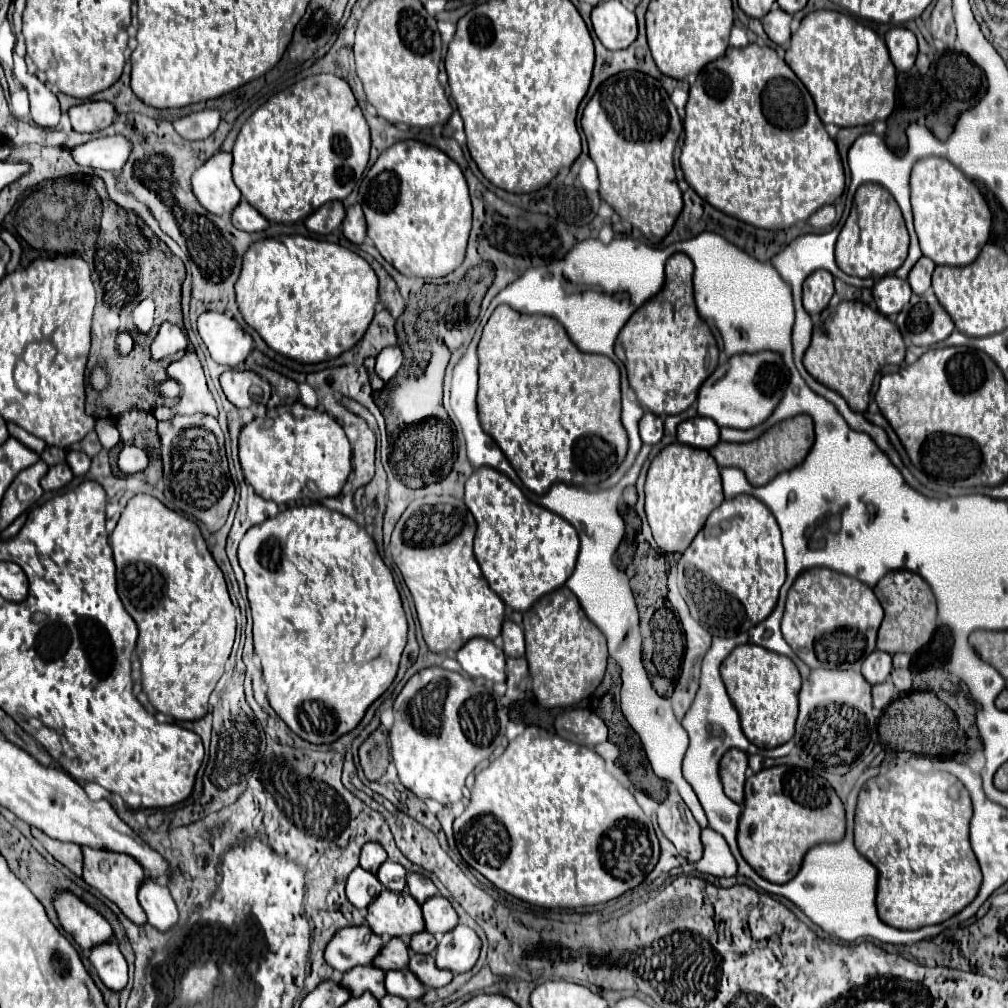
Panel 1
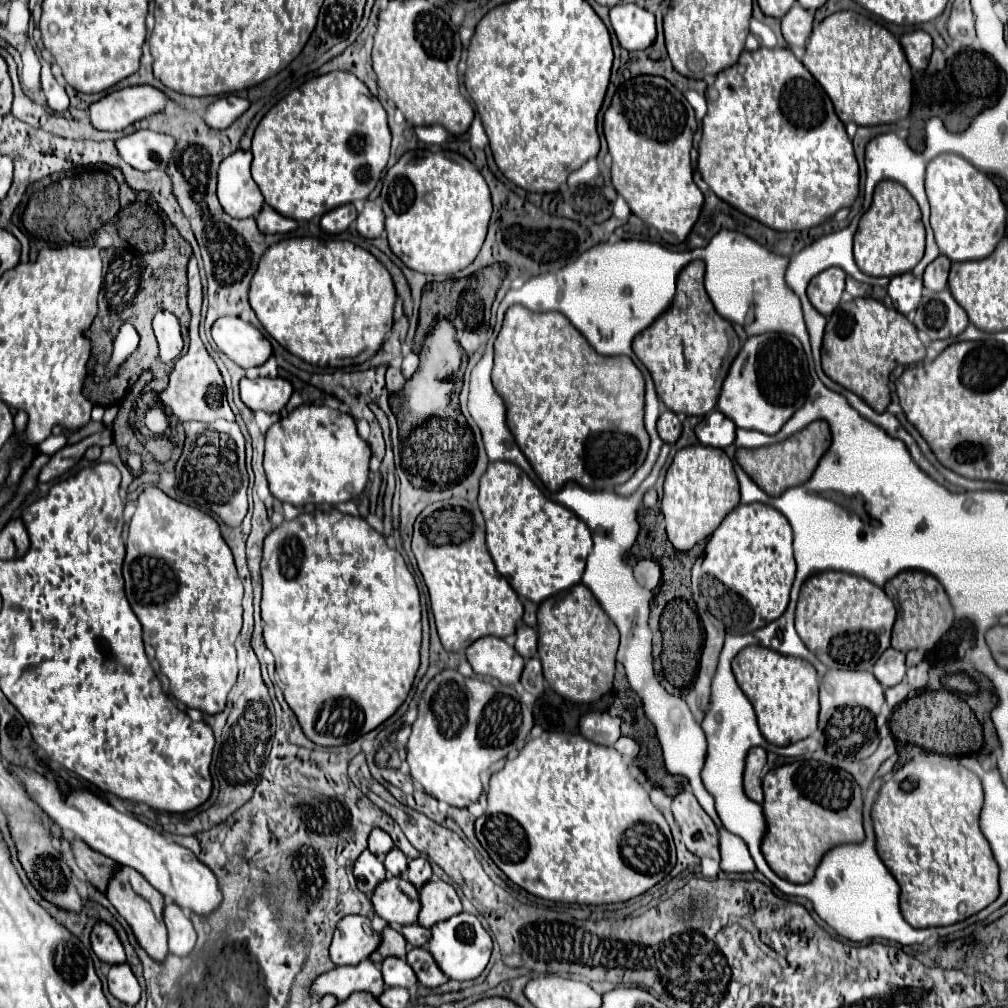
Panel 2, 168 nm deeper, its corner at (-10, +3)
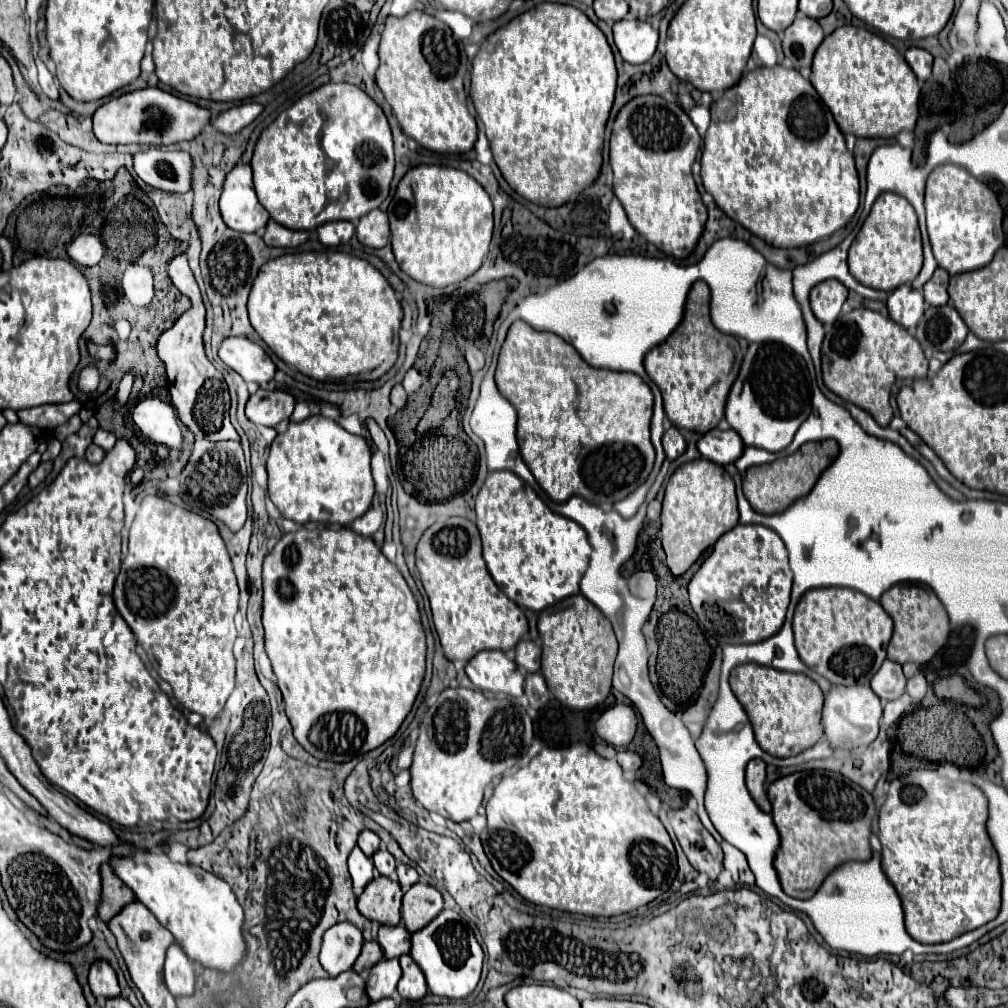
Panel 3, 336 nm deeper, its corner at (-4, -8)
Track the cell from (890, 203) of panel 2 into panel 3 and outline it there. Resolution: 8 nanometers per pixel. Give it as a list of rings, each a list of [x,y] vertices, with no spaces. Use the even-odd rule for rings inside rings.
[[[882,193],[872,205],[858,237],[848,251],[850,273],[868,287],[882,291],[894,291],[904,283],[912,283],[922,269],[922,239],[918,229],[918,217],[912,205],[896,193]]]

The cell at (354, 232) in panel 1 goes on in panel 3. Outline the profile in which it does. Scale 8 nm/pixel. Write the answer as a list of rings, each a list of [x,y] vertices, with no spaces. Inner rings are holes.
[[[374,209],[368,215],[364,215],[356,225],[356,237],[362,245],[384,247],[390,239],[388,215],[380,209]]]

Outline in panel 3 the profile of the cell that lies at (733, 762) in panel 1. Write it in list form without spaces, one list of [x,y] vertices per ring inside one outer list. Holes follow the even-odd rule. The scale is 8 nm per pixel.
[[[752,759],[746,767],[746,785],[748,785],[748,791],[752,793],[754,801],[766,811],[770,813],[772,811],[772,805],[768,801],[768,795],[766,795],[766,763],[762,759]]]

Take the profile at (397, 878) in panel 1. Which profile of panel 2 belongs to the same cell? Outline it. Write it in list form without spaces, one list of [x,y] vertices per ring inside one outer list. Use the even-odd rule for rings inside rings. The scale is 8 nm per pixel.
[[[394,848],[394,850],[390,850],[390,852],[386,854],[384,866],[386,866],[386,870],[388,870],[392,876],[402,876],[402,874],[406,872],[406,868],[408,868],[408,860],[406,860],[406,856],[404,856],[398,848]]]

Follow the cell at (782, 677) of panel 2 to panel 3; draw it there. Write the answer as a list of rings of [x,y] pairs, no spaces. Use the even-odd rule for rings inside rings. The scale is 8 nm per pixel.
[[[744,663],[732,669],[730,687],[736,699],[746,709],[754,727],[756,741],[766,753],[774,757],[792,757],[810,749],[822,739],[824,693],[804,673],[786,673],[756,663],[748,663],[748,665]]]

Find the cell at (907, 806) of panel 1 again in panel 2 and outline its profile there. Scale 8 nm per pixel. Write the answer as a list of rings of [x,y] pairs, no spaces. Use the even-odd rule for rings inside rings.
[[[910,760],[882,784],[872,806],[876,848],[900,886],[900,910],[910,926],[930,928],[966,920],[968,916],[984,910],[1000,894],[998,864],[978,824],[982,800],[984,794],[980,778],[962,766]]]

